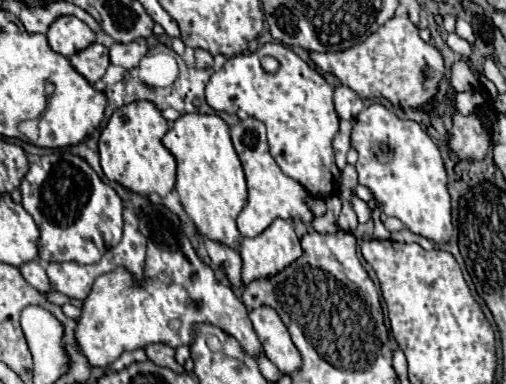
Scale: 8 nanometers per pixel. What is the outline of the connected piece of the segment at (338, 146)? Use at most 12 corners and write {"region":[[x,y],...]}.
{"region":[[340,121],[340,131],[334,137],[336,165],[346,167],[350,149],[350,121]]}

